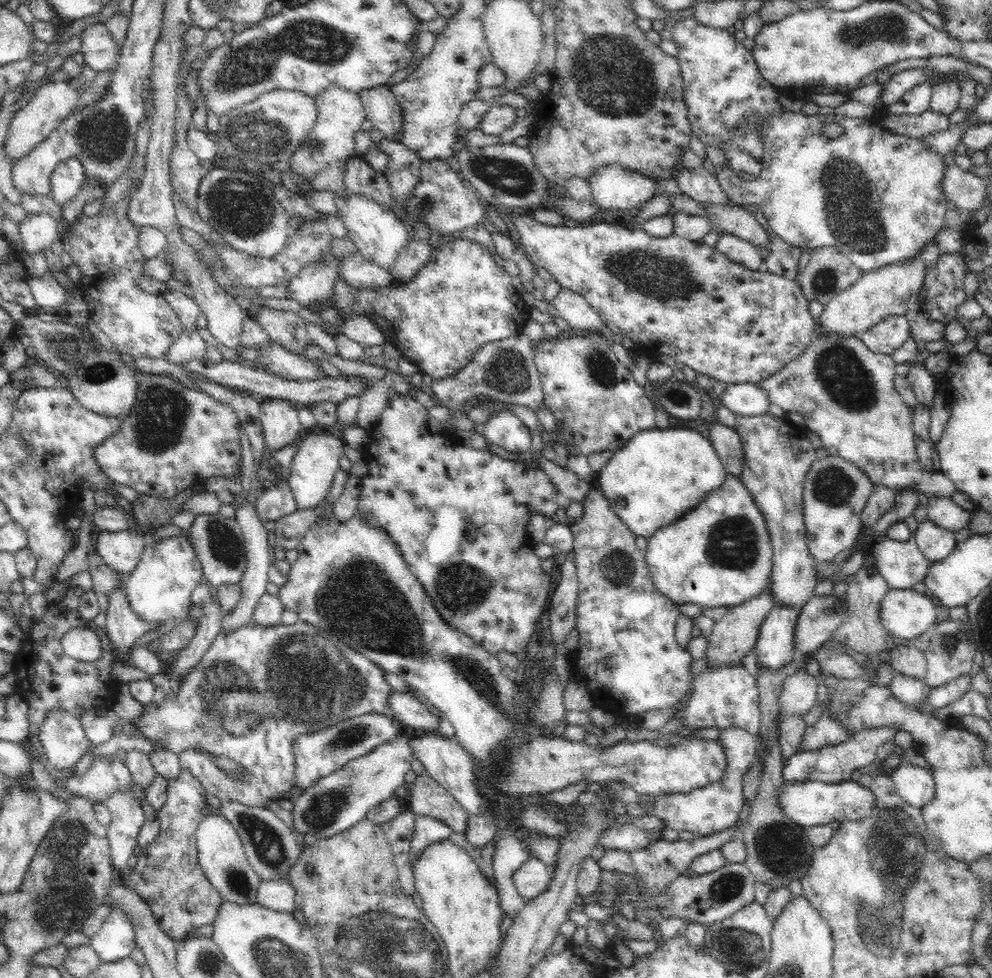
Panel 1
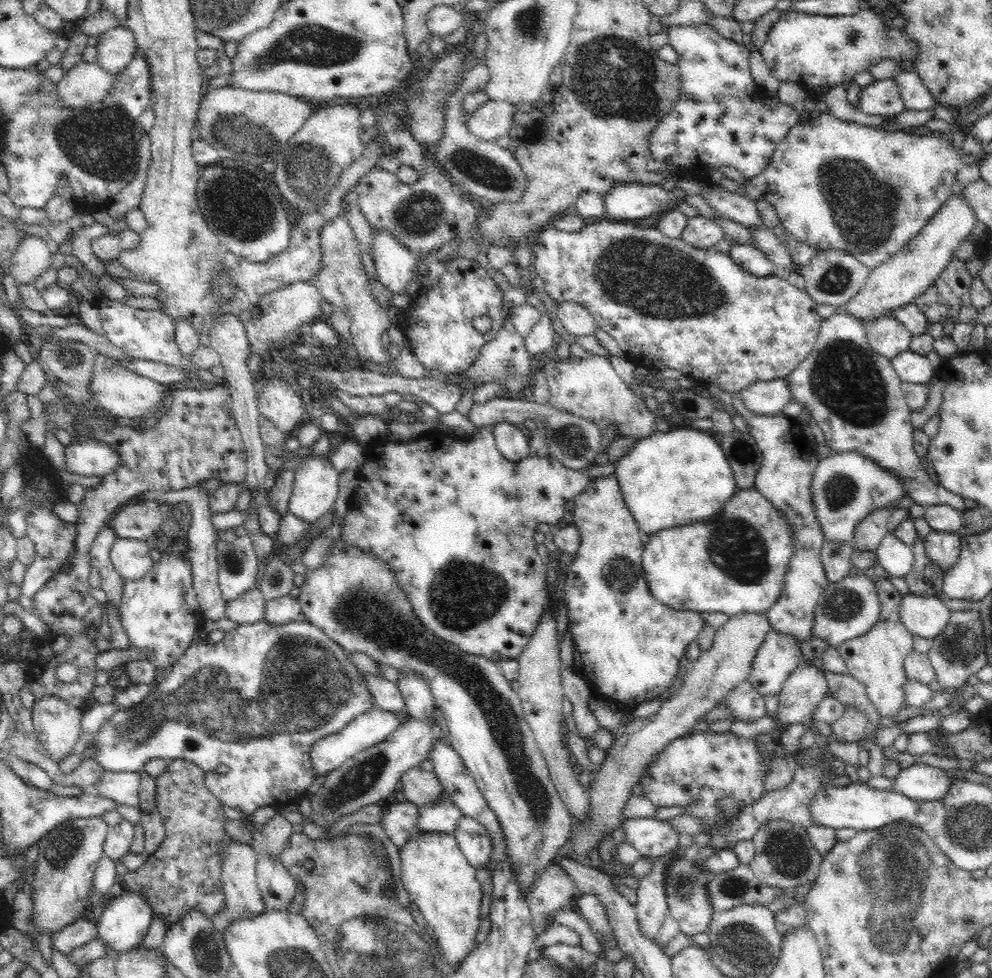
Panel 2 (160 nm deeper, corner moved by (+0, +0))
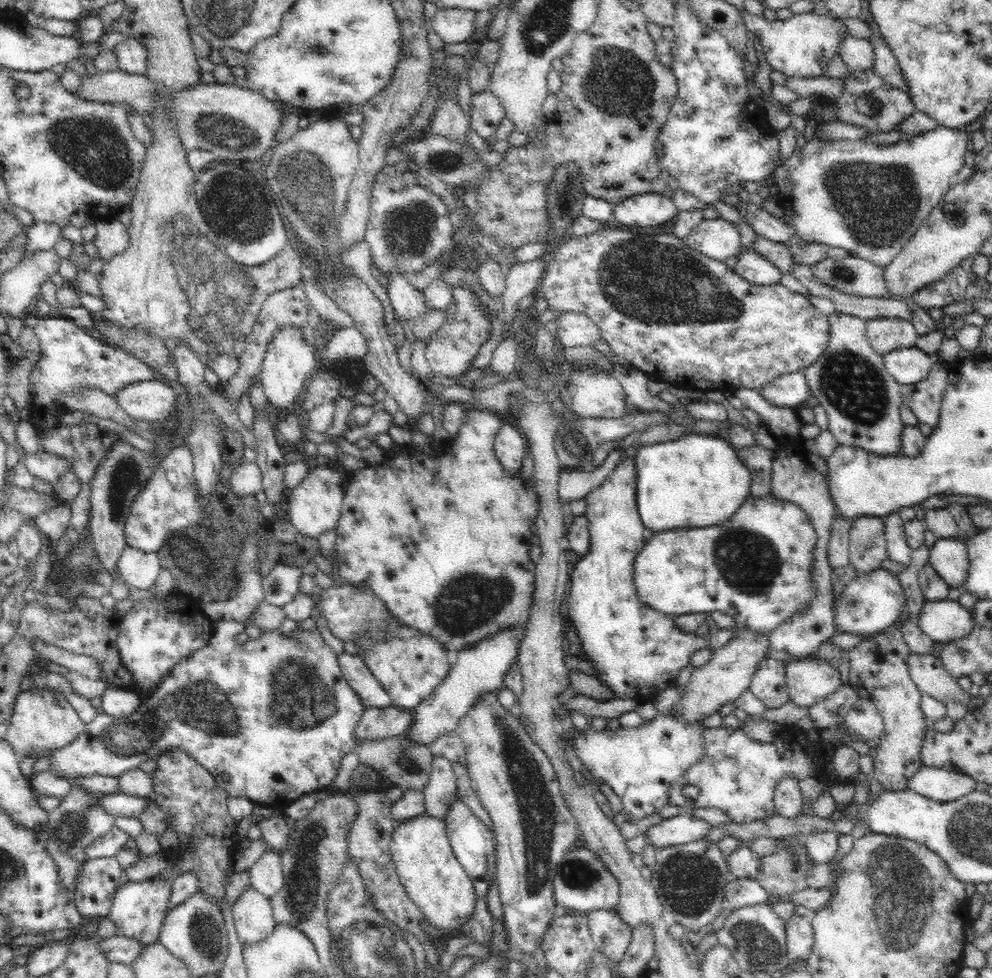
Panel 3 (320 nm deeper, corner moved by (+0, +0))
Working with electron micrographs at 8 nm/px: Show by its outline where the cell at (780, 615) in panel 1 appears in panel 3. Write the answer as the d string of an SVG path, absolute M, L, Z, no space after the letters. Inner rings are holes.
M765 657L752 675L749 691L766 708L780 708L790 700L784 673L784 662Z

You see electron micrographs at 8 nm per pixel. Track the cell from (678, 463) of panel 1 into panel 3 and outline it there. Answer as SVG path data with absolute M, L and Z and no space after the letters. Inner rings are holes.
M683 433L679 434L678 440L668 440L668 442L660 442L650 445L644 445L643 448L640 448L636 453L636 502L637 507L643 520L645 528L650 528L654 533L660 531L674 530L675 528L704 528L711 526L718 526L722 523L725 523L727 520L731 519L731 516L739 510L740 506L745 503L745 500L751 494L751 482L752 482L752 473L748 468L745 467L745 464L738 453L736 453L736 448L728 444L726 440L722 438L716 438L712 435L701 435L696 433Z

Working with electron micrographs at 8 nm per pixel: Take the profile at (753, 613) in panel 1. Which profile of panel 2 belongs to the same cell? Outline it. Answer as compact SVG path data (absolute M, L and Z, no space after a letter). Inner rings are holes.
M746 613L729 616L728 622L716 631L712 646L702 651L699 658L690 664L681 688L662 701L660 710L647 717L633 717L632 722L616 734L612 746L605 751L600 770L594 774L594 782L590 784L592 822L586 826L580 824L569 840L576 855L586 855L590 850L596 850L600 839L623 824L622 810L631 798L634 784L641 780L640 774L650 758L657 757L673 740L688 735L696 723L722 704L732 689L749 678L752 661L770 629L766 615Z

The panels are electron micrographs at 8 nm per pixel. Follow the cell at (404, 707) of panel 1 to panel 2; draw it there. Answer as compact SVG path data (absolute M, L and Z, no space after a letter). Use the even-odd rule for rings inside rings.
M360 671L360 675L366 681L366 687L372 695L374 707L405 716L404 699L402 699L400 689L396 687L396 683L388 681L380 675L374 675L374 673Z

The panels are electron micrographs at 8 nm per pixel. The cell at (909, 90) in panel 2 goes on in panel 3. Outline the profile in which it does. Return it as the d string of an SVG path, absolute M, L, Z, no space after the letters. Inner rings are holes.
M870 34L868 38L864 39L868 39L872 43L872 51L874 51L872 70L888 84L908 93L908 83L904 83L896 57L892 54L890 47L880 40L880 34Z

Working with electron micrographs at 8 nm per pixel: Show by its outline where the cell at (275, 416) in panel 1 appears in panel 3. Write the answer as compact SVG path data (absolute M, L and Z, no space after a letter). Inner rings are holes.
M292 325L281 327L267 345L267 350L260 367L260 383L269 404L277 410L291 409L296 397L304 393L304 382L315 372L314 350L308 344L300 328Z

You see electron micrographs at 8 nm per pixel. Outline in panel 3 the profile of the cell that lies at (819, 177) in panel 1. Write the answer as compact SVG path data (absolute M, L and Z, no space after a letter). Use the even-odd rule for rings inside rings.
M937 126L887 145L874 145L860 139L826 143L814 135L812 140L806 141L803 150L795 149L774 172L780 188L777 203L784 209L785 220L802 240L848 249L848 252L884 268L900 254L932 208L942 200L942 195L948 192L954 176L965 165L966 152L968 134L964 128Z

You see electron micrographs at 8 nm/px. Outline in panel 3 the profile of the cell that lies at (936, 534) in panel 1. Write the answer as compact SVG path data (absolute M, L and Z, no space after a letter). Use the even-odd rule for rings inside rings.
M957 537L936 539L929 549L928 562L950 589L964 588L969 569L969 554L966 543Z

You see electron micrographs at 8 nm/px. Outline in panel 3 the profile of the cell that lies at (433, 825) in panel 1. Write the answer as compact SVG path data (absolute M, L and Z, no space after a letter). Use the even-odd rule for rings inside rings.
M434 755L430 779L423 789L428 815L444 820L449 804L457 798L459 792L456 782L452 763L445 757Z

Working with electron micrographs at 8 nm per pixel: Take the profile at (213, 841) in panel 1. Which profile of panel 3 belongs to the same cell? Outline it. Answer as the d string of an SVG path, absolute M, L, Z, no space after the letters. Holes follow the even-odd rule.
M250 887L233 902L232 910L242 948L270 938L278 926L273 916L271 900L254 887Z

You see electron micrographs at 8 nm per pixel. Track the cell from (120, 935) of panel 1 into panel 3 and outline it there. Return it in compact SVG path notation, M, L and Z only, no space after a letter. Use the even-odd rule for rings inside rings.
M156 874L156 876L142 880L142 882L128 881L116 889L109 912L110 919L118 927L120 935L138 939L146 945L156 943L164 920L166 920L171 892L171 879L162 876L162 874Z

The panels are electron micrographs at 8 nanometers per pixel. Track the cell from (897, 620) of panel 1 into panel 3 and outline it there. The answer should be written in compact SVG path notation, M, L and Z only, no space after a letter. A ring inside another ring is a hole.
M944 599L926 601L917 623L935 643L950 642L970 634L975 620L970 609L959 601Z

